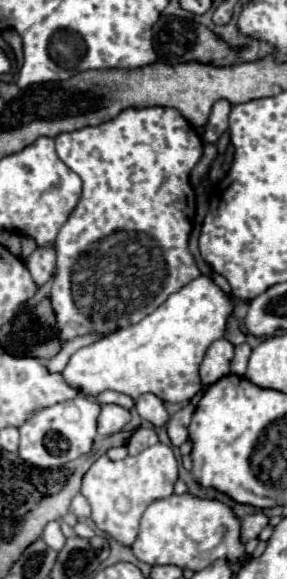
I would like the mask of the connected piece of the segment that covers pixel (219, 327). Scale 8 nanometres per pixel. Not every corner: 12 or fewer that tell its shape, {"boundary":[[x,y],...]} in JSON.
{"boundary":[[199,275],[139,323],[73,353],[63,377],[191,401],[235,297]]}

